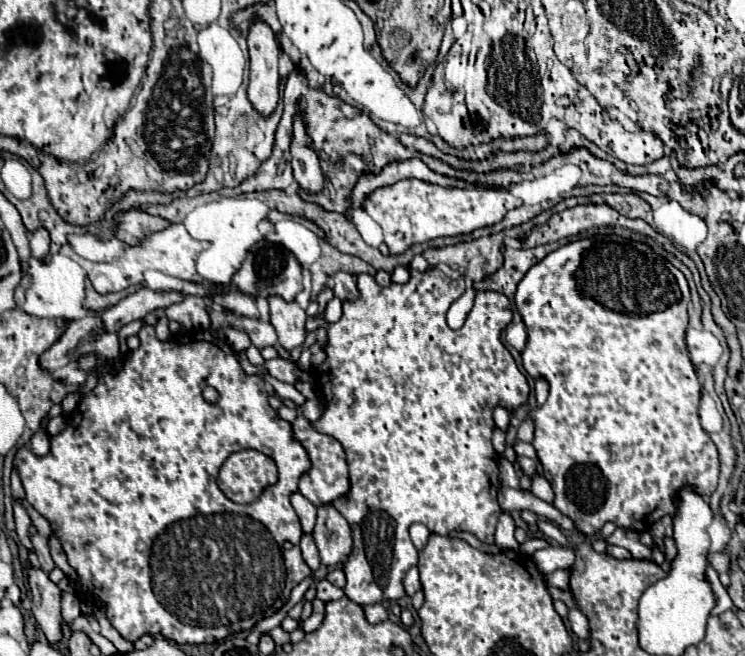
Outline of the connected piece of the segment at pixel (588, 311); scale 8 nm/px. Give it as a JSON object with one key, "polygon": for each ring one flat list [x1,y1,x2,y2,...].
{"polygon":[[597,235,581,241,567,243,559,247,557,251,549,253,541,263,533,265,527,275,521,279,517,293,515,293,515,305,525,321,527,327,527,345,523,349,523,367,525,371,541,371,545,379,549,381,549,397,543,405,529,411,529,419,535,423,535,435,533,435,533,447,537,451,537,457,543,465,545,479,551,483,555,491,553,505,567,517,573,519,575,527,581,535,593,537,607,521,615,523,617,527,627,527,635,531,649,531,651,525,661,519,663,515,675,515,677,511,677,495,683,487,693,487,697,493,711,495,717,487,719,477,719,457,715,443,711,437,703,431,699,423,699,397,701,397,701,385,697,383,693,363,687,355,685,347,685,329,687,329,687,305,689,305,689,287,679,269,675,269,667,259,659,257,655,251,651,251,645,243,635,243,631,239,623,239,617,235]]}

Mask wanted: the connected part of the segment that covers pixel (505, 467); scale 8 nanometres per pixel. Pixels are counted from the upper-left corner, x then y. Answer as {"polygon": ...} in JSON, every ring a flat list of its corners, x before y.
{"polygon":[[501,459,499,461,499,477,501,477,501,483,503,485,509,485,513,489,519,489,519,477,515,473,513,463,509,463,507,459]]}

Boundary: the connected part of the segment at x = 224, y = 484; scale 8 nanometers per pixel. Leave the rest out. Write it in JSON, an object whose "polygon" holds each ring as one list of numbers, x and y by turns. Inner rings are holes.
{"polygon":[[257,451,233,453,221,467,217,483,221,491,235,503,253,503,265,487,278,480,275,461]]}

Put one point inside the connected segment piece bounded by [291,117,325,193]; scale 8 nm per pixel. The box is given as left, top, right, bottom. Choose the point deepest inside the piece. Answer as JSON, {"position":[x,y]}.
{"position":[306,168]}

